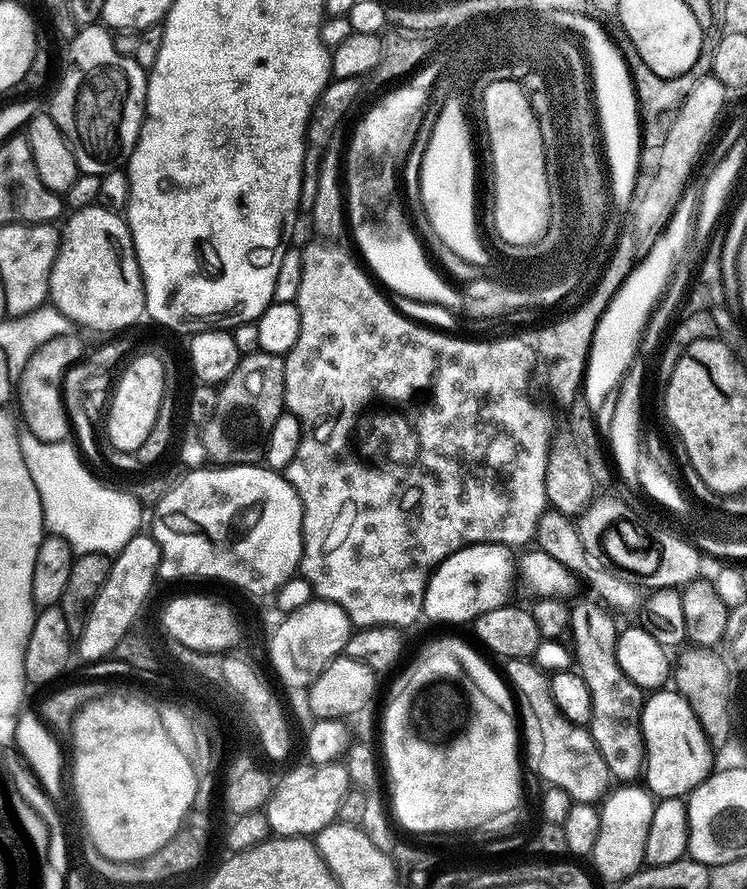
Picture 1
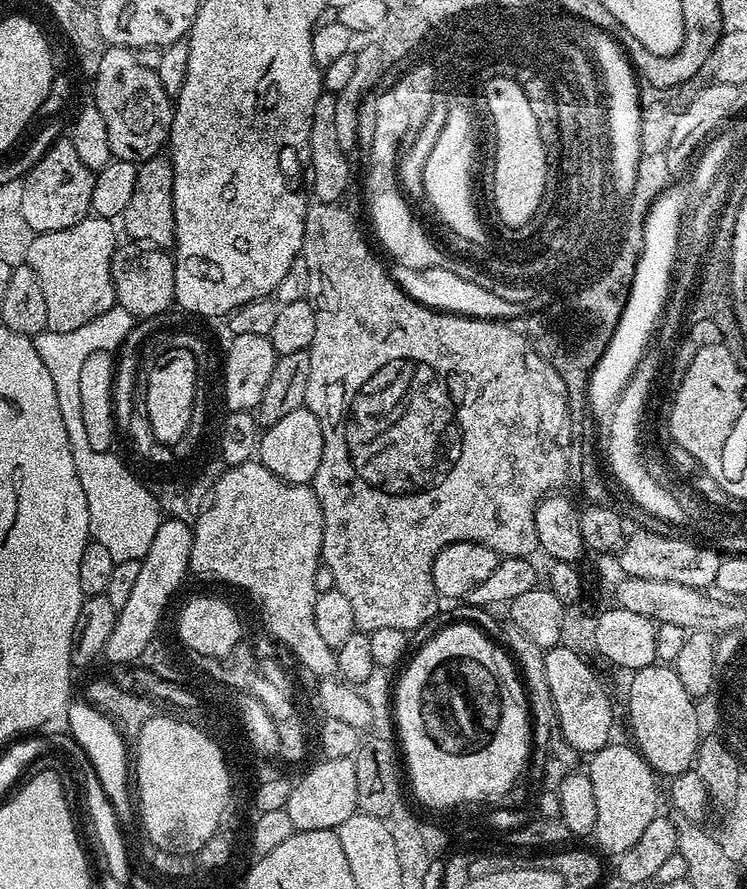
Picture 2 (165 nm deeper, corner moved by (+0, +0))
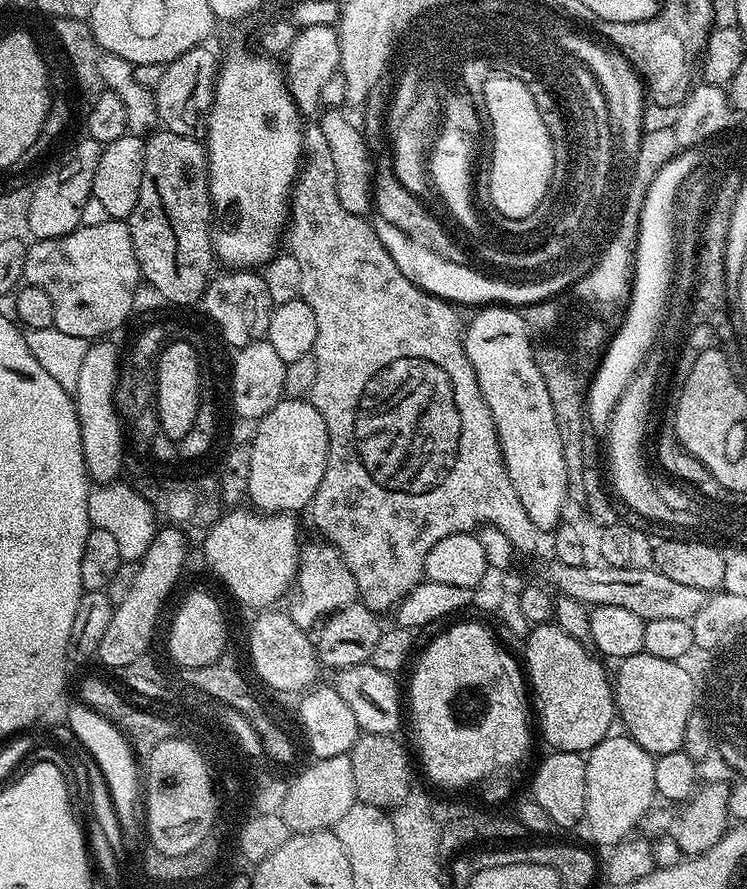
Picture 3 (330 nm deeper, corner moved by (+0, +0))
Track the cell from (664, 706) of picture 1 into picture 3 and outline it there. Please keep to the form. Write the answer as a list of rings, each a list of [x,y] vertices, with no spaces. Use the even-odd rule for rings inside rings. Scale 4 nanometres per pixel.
[[[644,651],[623,657],[619,664],[620,669],[614,672],[614,695],[619,723],[624,723],[623,731],[653,757],[681,751],[692,703],[693,674],[683,668],[683,663],[654,658],[654,654]]]

